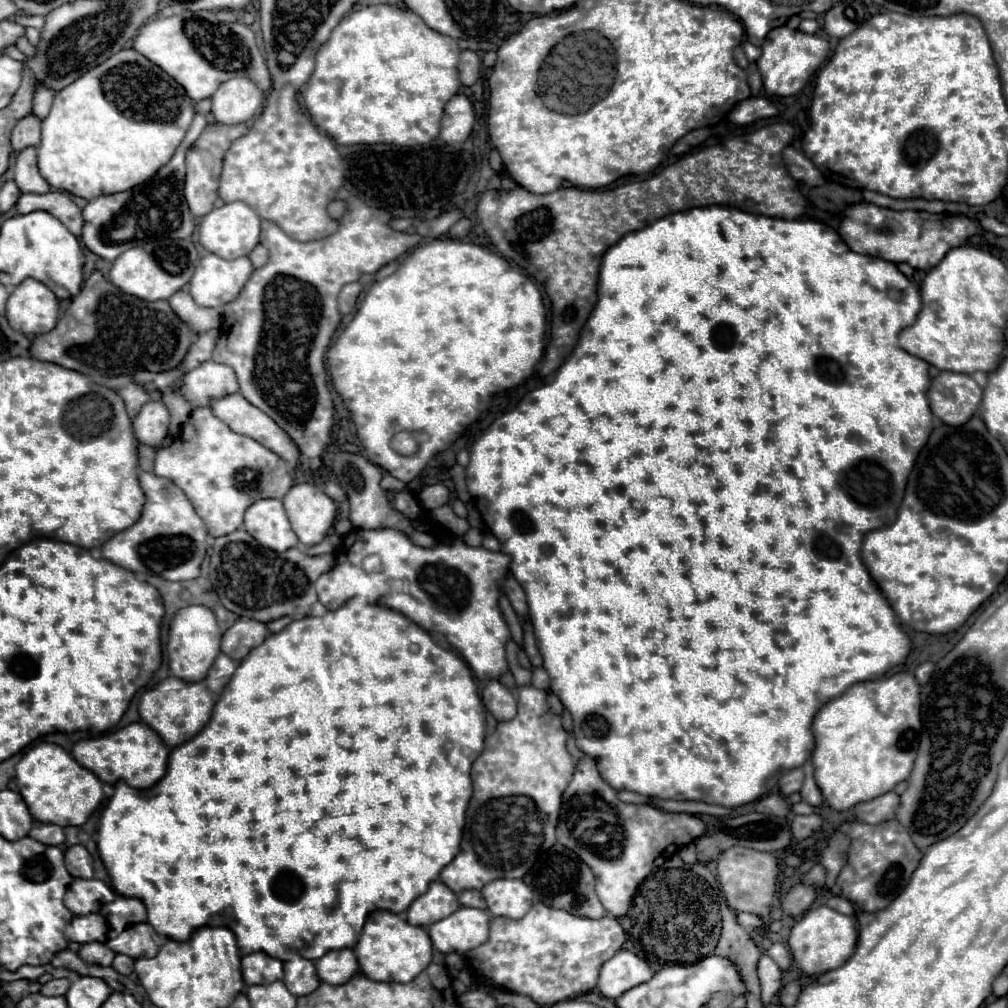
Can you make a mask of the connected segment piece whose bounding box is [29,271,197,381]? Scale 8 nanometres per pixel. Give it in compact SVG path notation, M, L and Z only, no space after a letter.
M95 271L85 281L81 293L71 299L57 327L33 339L29 355L103 381L107 377L131 375L141 369L155 373L173 371L181 365L195 341L197 333L173 313L167 301L149 303L129 297Z

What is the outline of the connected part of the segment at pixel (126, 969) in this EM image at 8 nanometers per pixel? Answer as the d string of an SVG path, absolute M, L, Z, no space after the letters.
M117 955L115 959L113 959L113 969L115 971L119 971L121 975L131 975L131 971L133 971L133 959L129 957L129 955Z

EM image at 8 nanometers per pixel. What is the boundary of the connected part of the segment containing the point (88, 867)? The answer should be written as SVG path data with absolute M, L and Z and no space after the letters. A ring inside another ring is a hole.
M73 845L65 849L65 867L73 877L93 877L93 859L83 845Z

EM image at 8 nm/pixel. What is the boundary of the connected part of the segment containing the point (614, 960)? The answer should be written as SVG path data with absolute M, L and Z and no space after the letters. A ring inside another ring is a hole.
M621 949L609 961L603 963L597 989L601 995L609 999L617 999L633 985L641 985L641 981L649 981L649 977L653 977L651 967L635 953Z

